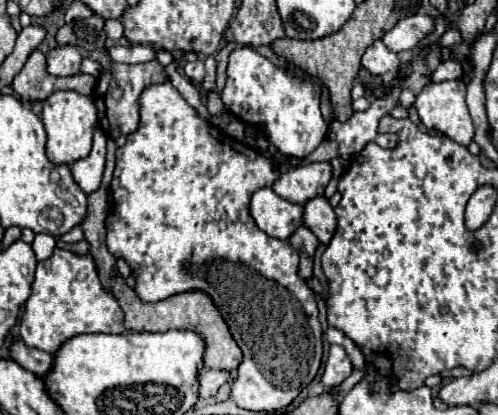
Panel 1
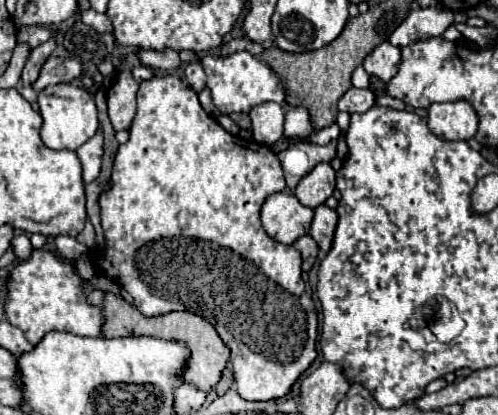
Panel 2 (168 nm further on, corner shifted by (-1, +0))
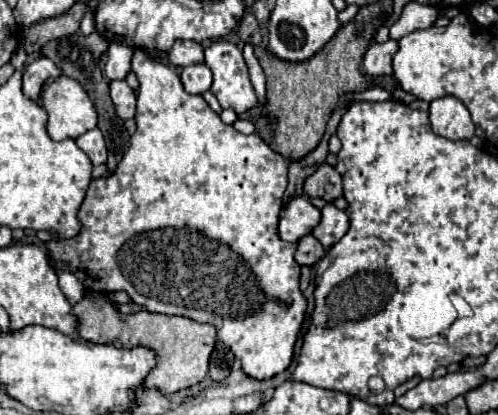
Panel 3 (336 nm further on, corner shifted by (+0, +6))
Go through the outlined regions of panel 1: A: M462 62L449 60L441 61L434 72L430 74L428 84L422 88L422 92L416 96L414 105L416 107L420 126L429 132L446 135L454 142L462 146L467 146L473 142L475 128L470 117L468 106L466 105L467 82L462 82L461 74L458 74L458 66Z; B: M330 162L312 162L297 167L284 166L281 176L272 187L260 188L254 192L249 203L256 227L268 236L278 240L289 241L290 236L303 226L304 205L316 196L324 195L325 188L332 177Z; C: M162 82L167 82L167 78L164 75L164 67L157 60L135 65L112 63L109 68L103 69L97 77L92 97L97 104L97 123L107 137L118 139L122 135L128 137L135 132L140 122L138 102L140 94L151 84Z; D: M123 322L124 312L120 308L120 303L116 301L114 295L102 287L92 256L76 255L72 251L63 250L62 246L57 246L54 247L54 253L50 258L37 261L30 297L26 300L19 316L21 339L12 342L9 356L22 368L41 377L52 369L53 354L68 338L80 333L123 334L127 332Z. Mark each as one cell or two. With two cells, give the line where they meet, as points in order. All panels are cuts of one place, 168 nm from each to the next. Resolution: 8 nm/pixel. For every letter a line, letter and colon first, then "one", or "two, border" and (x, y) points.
A: two, border (460, 77), (445, 80), (430, 83)
B: two, border (271, 188), (281, 197), (303, 205)
C: one
D: two, border (21, 338), (25, 345), (43, 349), (52, 355)

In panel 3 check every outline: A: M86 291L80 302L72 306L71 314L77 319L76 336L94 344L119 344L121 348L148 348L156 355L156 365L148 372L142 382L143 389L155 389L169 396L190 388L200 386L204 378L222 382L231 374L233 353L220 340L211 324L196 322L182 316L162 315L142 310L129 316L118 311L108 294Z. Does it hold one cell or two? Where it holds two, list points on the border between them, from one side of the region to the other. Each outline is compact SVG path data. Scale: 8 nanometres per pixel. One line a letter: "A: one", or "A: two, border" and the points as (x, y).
A: two, border (217, 340), (209, 355), (208, 375)

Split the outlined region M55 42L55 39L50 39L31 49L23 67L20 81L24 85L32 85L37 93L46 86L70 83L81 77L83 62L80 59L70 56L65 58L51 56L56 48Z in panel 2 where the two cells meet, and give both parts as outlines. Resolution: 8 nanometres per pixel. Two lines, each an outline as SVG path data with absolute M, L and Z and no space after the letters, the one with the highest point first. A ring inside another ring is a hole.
M55 39L47 40L43 44L39 44L37 48L31 49L29 58L23 67L20 81L24 85L32 85L37 81L37 77L40 74L41 68L45 61L48 60L51 53L56 48Z
M51 56L43 64L37 81L32 84L35 92L39 93L46 86L70 83L81 77L83 62L76 57L57 58Z

